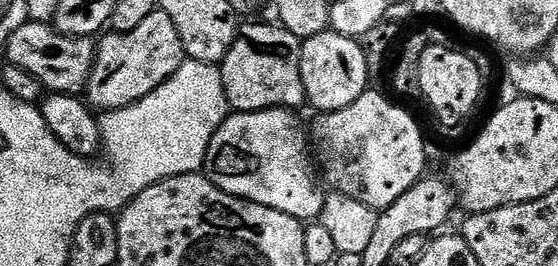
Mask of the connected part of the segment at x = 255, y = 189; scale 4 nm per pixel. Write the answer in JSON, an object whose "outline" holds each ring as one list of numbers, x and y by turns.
{"outline":[[262,109,256,113,232,112,209,143,205,175,218,189,229,195,285,211,285,215,293,215,304,223,314,222,322,214,325,193,319,190,320,182,309,152,309,133,305,125,303,129,299,122,299,115,289,109]]}

